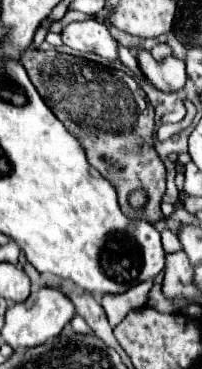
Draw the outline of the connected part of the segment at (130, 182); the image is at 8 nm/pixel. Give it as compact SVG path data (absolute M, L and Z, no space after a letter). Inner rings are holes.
M29 48L21 56L21 64L45 104L79 140L89 164L117 188L121 210L131 218L141 218L151 224L161 220L163 214L159 204L165 194L165 166L151 140L155 132L153 106L139 84L123 70L59 54L57 50L43 52ZM135 190L147 192L147 204L143 208L129 206L129 196Z

